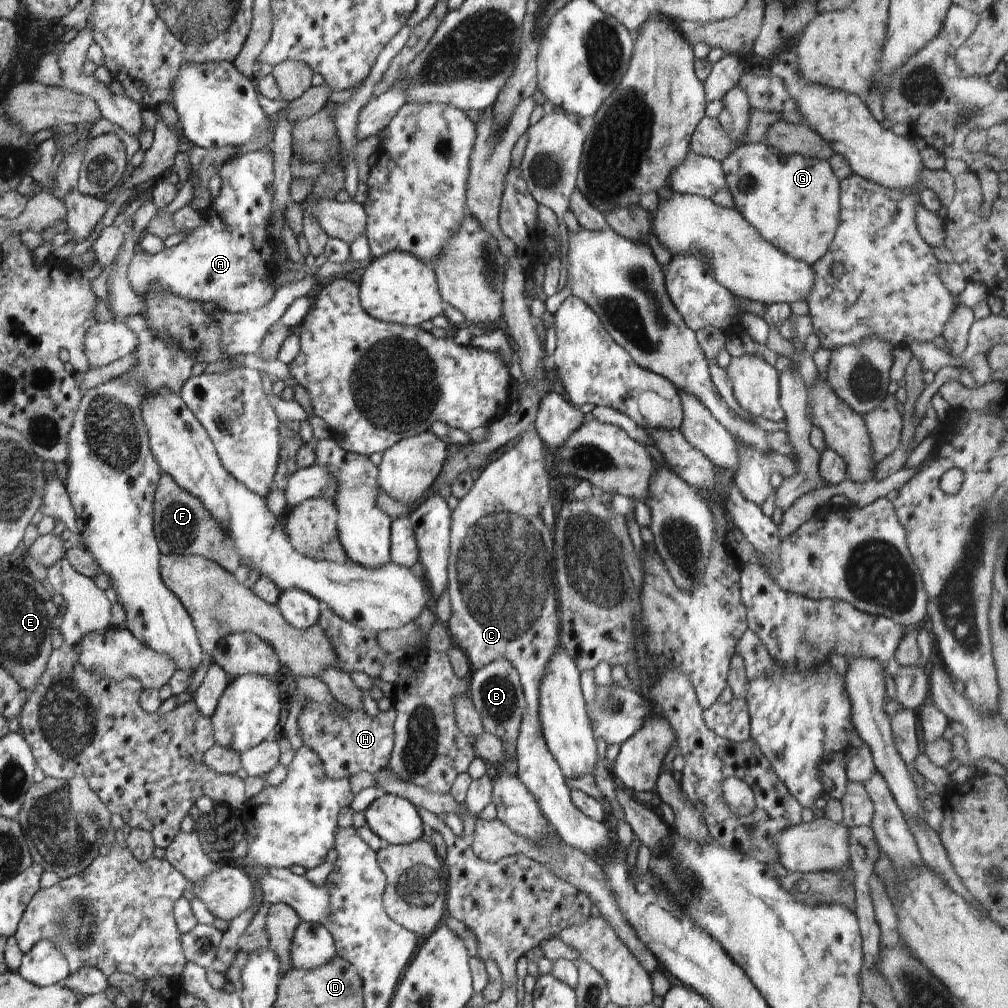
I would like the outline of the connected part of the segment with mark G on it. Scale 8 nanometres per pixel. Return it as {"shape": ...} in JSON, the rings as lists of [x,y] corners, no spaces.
{"shape":[[[765,142],[739,144],[722,162],[727,187],[735,200],[734,208],[760,236],[794,260],[812,266],[829,249],[839,225],[840,181],[828,161],[801,154],[787,155]]]}

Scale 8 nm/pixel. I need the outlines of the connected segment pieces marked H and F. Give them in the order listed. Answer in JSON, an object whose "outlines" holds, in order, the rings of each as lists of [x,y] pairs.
{"outlines":[[[[308,699],[298,716],[299,736],[304,746],[316,752],[320,757],[322,768],[329,779],[348,779],[354,775],[367,772],[377,775],[386,769],[394,744],[394,723],[397,710],[392,705],[386,711],[380,711],[376,716],[368,715],[362,709],[351,709],[340,703],[315,703]]],[[[161,473],[153,505],[154,534],[162,555],[200,555],[218,563],[229,573],[234,573],[242,563],[234,543],[222,526],[210,516],[201,500],[180,488],[169,474]]]]}

